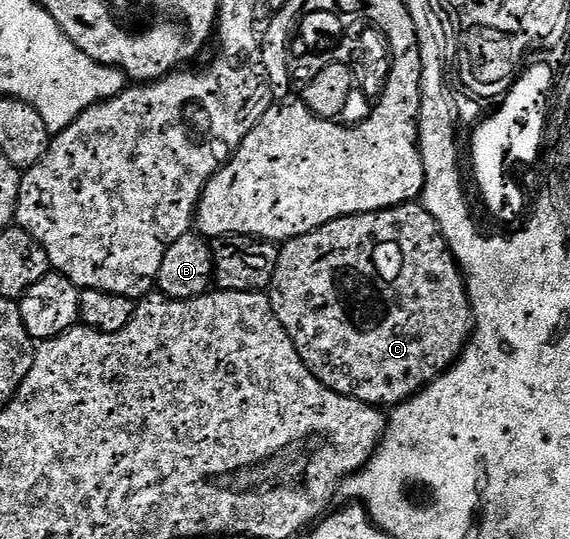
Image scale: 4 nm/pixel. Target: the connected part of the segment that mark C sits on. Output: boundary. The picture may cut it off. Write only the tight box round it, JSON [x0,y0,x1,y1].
[270,202,474,406]

